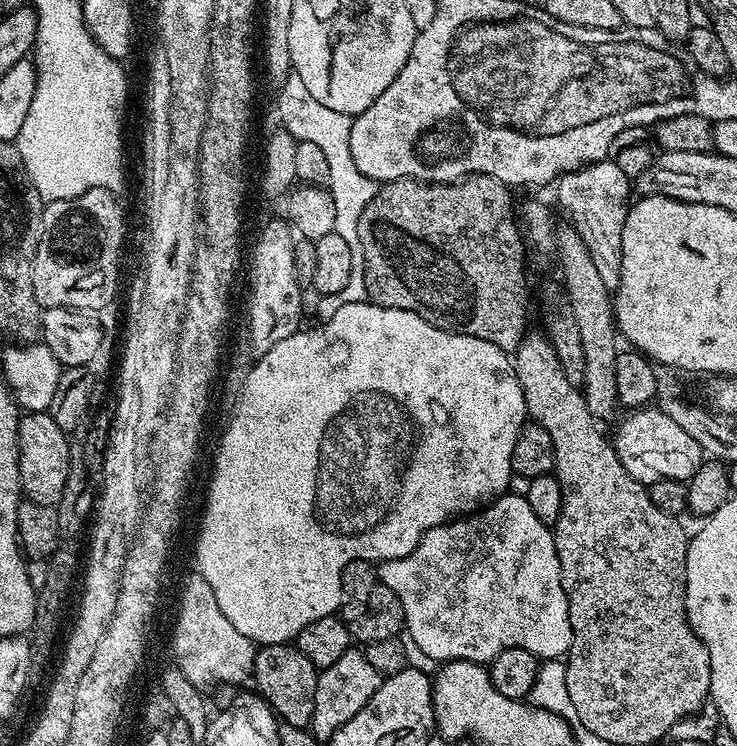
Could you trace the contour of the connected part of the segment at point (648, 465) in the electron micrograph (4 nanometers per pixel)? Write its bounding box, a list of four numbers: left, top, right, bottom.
[614,406,702,486]

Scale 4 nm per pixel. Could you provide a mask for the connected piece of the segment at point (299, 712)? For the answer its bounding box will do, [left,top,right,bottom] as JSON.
[252,643,318,729]

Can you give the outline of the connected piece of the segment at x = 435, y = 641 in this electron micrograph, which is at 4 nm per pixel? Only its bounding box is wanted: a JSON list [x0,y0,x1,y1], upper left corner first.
[379,494,572,664]

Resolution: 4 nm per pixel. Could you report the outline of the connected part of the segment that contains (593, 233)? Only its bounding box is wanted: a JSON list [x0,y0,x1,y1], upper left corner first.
[555,159,630,290]

